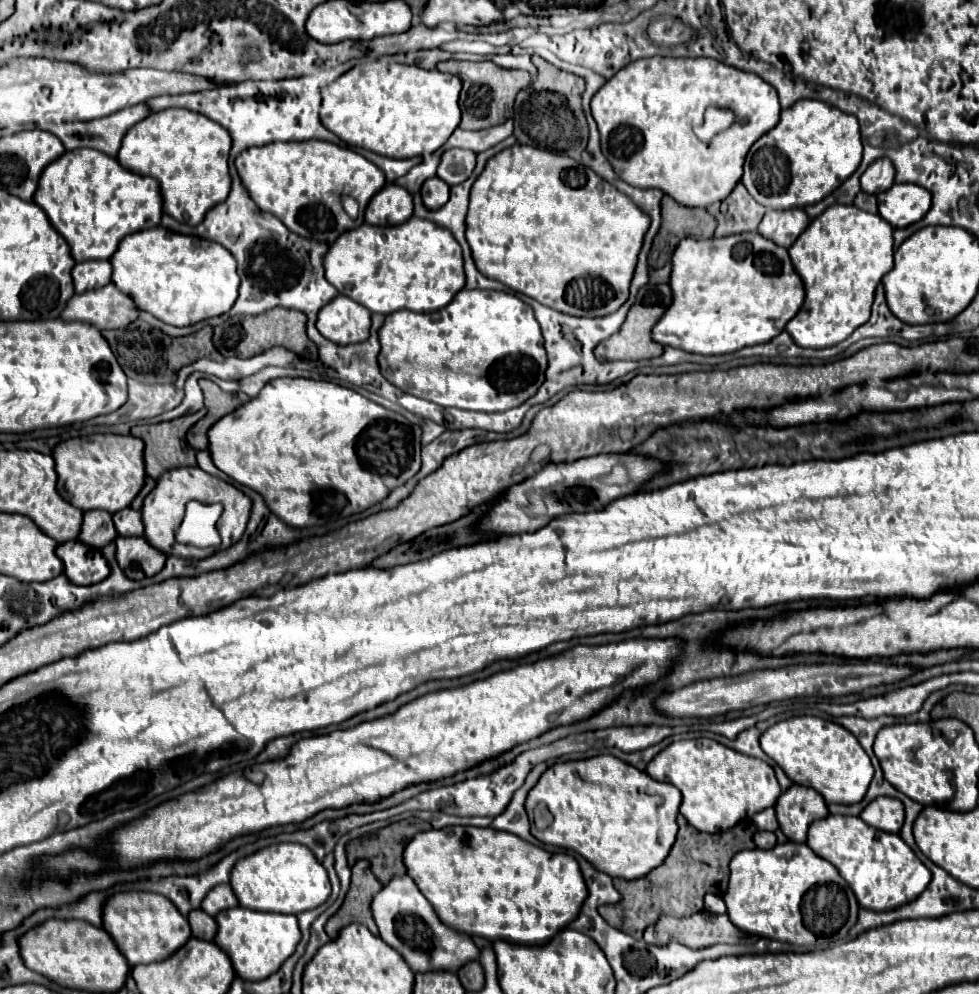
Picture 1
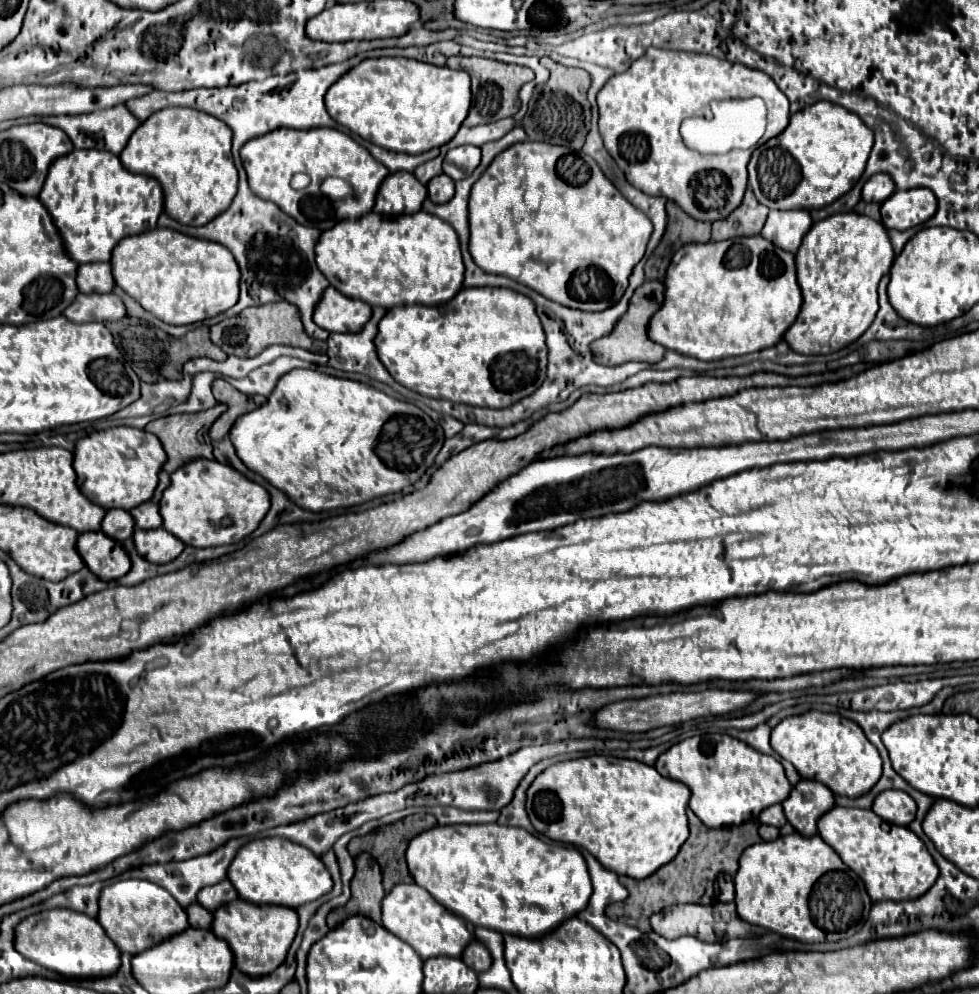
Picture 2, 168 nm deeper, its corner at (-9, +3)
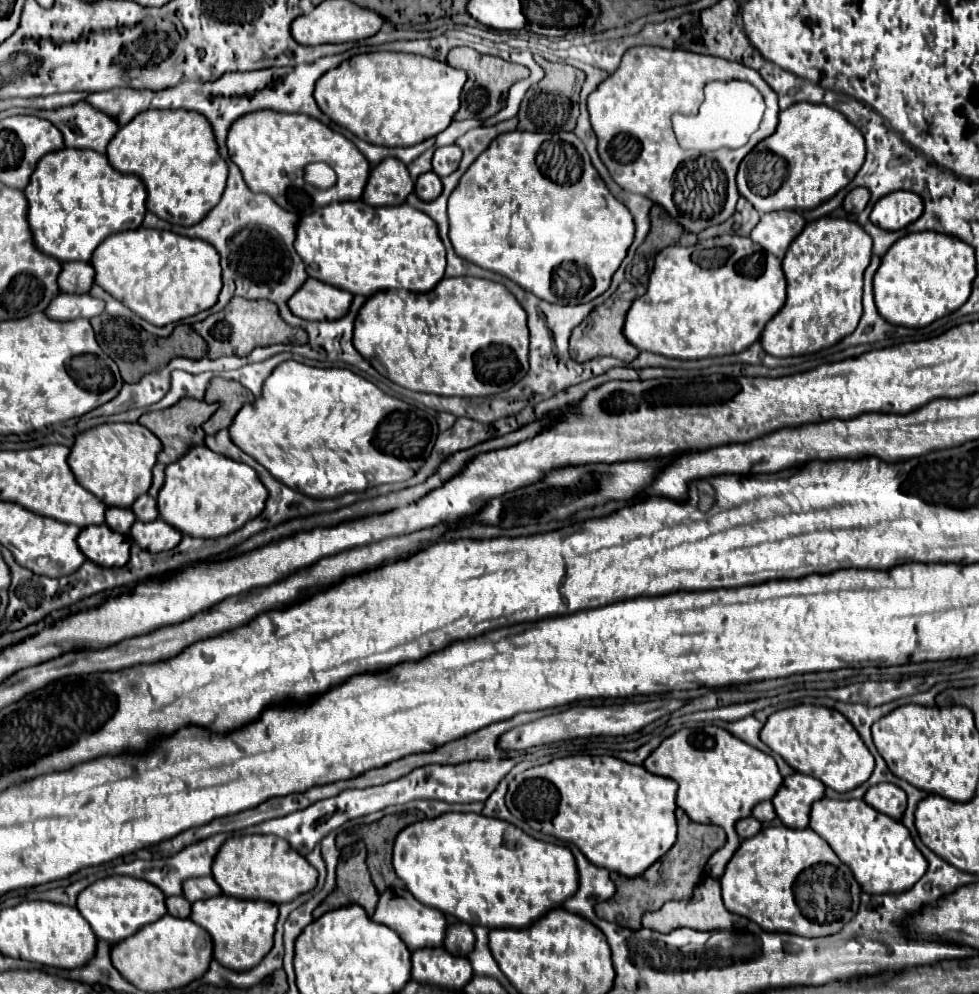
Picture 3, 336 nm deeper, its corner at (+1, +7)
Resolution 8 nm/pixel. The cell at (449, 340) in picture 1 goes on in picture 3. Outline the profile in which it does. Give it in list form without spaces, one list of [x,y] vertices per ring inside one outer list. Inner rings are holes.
[[[479,277],[441,279],[433,291],[379,291],[359,309],[353,333],[355,349],[389,381],[421,393],[445,397],[487,397],[513,387],[529,369],[527,315],[519,301],[499,283]]]

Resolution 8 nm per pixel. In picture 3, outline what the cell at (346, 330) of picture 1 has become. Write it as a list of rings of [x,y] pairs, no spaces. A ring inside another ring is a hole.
[[[309,277],[289,299],[289,309],[293,315],[307,321],[333,321],[347,313],[351,299],[353,295],[349,291]]]

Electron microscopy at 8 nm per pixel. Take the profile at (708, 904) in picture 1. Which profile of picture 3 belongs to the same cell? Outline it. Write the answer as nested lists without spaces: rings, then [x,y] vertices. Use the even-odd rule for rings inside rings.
[[[715,725],[681,729],[673,733],[671,737],[663,739],[663,743],[645,759],[643,767],[653,775],[665,775],[679,783],[677,805],[693,821],[713,823],[725,829],[727,843],[707,863],[709,875],[717,879],[741,843],[741,839],[735,835],[735,823],[749,817],[753,805],[771,799],[783,781],[771,755],[737,741],[737,737],[733,737],[729,731]]]

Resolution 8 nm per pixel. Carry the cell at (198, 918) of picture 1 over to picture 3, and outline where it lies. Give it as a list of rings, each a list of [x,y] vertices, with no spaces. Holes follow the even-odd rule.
[[[181,895],[179,897],[167,897],[165,905],[167,905],[167,913],[173,917],[179,917],[179,919],[187,919],[191,913],[191,903],[185,901],[185,897],[181,897]]]

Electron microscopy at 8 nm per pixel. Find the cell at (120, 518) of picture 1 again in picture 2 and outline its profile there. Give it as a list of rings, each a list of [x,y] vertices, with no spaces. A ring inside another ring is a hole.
[[[151,501],[137,505],[135,509],[129,511],[135,519],[135,527],[137,529],[159,529],[161,527],[161,515],[159,515],[159,507]]]

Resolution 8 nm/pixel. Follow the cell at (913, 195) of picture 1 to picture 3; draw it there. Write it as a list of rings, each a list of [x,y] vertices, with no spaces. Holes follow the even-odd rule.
[[[897,191],[877,201],[877,205],[871,211],[871,223],[887,231],[899,231],[909,223],[917,221],[921,213],[923,213],[921,197],[909,191]]]

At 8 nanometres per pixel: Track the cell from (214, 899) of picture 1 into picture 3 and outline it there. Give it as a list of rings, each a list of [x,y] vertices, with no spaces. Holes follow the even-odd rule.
[[[193,877],[193,879],[183,881],[183,895],[191,903],[199,901],[199,899],[209,899],[219,893],[221,893],[221,889],[213,877]]]

